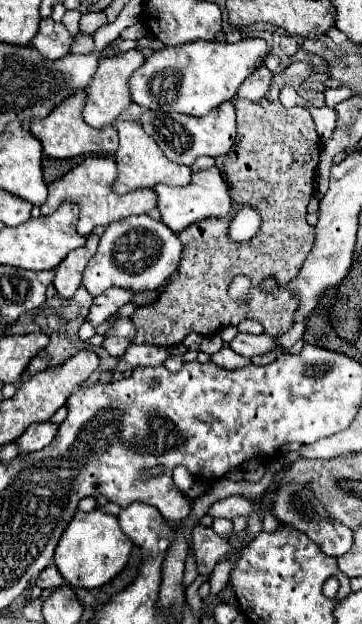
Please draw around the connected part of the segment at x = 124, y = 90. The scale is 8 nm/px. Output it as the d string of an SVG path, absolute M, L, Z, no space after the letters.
M130 50L130 52L124 52L120 56L102 56L100 58L98 70L86 88L86 104L82 108L82 116L84 116L86 124L90 124L94 128L104 128L106 124L116 122L120 112L124 112L128 108L128 104L132 102L128 78L132 76L132 72L136 68L142 66L142 62L144 62L144 56L140 50Z

